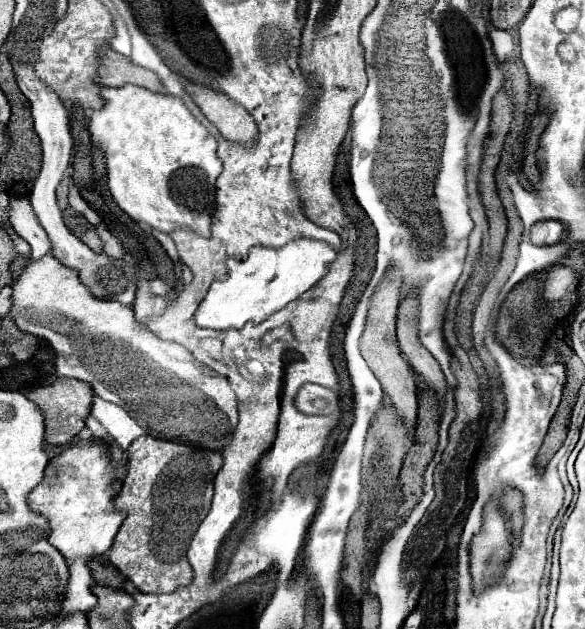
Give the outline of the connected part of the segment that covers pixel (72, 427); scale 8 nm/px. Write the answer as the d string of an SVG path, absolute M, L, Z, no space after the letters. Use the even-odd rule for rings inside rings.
M57 378L55 384L35 388L27 396L45 412L45 442L63 446L63 444L69 444L85 428L85 420L91 414L91 402L95 394L91 390L91 384L83 380Z

